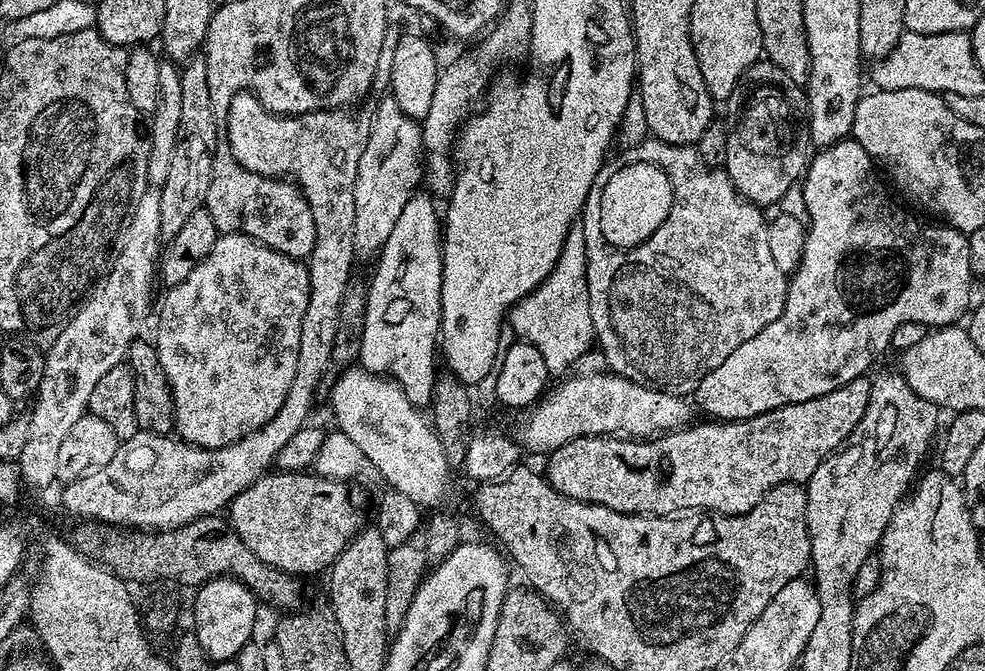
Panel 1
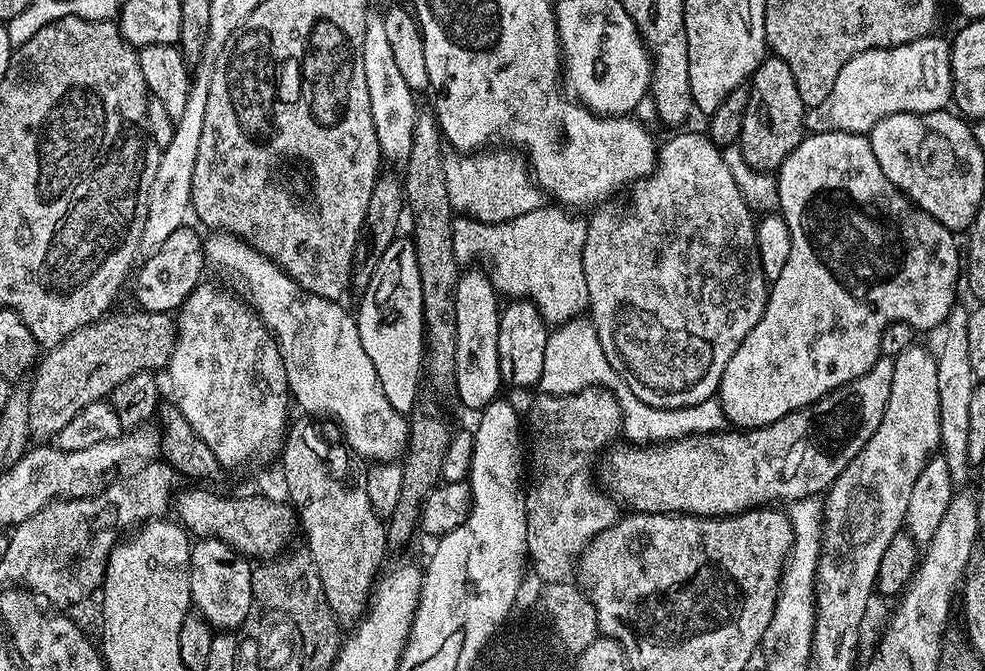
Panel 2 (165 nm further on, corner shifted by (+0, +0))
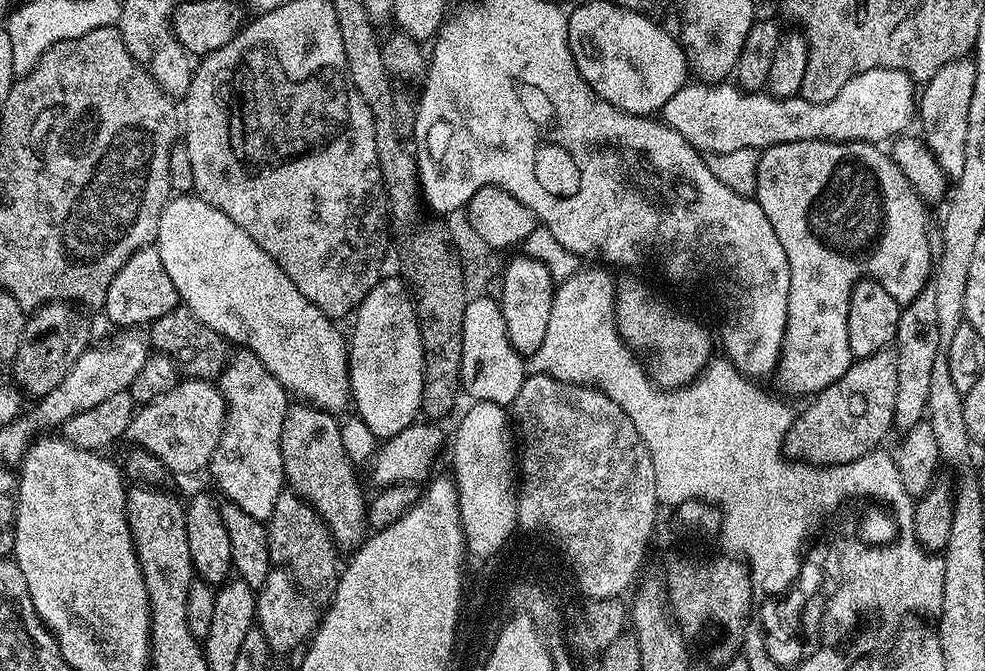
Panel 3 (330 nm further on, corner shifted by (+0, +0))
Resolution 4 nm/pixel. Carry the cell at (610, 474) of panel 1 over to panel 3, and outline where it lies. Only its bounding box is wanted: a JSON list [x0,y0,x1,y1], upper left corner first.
[786,350,898,465]

